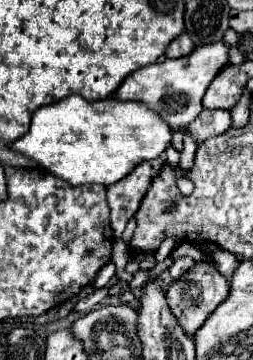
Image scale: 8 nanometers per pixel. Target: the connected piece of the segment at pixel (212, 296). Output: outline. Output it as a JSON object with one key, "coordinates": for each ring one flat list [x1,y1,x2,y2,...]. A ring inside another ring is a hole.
{"coordinates":[[195,263,193,269,189,269,185,275,181,275,181,279,175,279,169,285,167,301,185,333,193,337,195,331,205,323,205,319,213,313,213,309,225,301,227,295,229,295,229,281,211,263]]}

